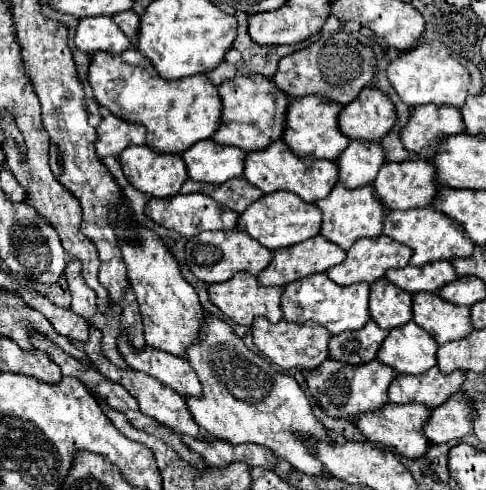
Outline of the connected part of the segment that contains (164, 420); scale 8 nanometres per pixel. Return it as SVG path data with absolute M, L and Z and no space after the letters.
M120 369L120 371L118 371L118 377L116 377L114 381L120 383L120 385L124 385L124 389L126 389L128 393L132 393L132 397L138 401L140 411L142 411L144 415L148 415L148 417L160 421L162 425L166 425L166 427L172 429L174 433L184 433L184 435L198 437L198 439L204 439L204 437L206 437L204 431L196 425L196 421L192 421L192 415L188 413L188 405L186 405L184 397L180 397L180 395L178 395L174 389L170 389L168 385L164 385L164 383L156 381L154 377L148 377L148 375L144 375L144 373L136 373L134 369L128 369L128 371Z

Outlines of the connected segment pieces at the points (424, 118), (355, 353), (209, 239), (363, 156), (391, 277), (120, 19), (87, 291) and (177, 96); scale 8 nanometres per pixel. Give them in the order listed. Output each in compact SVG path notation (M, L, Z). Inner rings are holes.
M424 105L424 109L412 111L412 117L410 117L408 125L402 129L400 139L410 153L416 153L424 159L432 159L438 143L444 137L458 135L458 133L464 133L464 131L466 131L466 127L464 127L464 121L462 121L462 113L458 109L440 109L438 105Z
M368 321L358 331L344 331L330 339L330 357L350 365L362 365L376 359L376 353L386 339L388 331Z
M204 231L196 239L186 243L186 263L190 271L206 283L222 283L234 277L238 271L258 275L274 259L274 251L254 241L246 231Z
M350 141L336 163L340 167L340 183L348 189L356 189L370 185L376 179L386 157L380 143Z
M436 261L432 265L422 267L402 267L402 269L388 269L386 279L394 285L406 289L408 293L436 293L442 285L448 285L458 275L454 271L454 265L450 261Z
M122 11L122 13L116 13L112 17L116 21L116 25L128 35L128 39L132 43L138 41L138 27L140 27L140 17L134 13L134 11Z
M70 257L68 259L68 265L66 265L66 281L68 281L68 287L70 287L70 293L72 293L72 311L82 315L82 317L94 317L98 313L98 307L96 307L96 293L84 283L84 277L82 277L82 271L80 271L80 261L76 257Z
M128 49L120 55L94 53L88 81L96 101L104 109L120 119L146 127L146 145L158 153L184 153L184 149L196 141L212 137L220 127L222 101L216 85L212 85L206 75L176 81L162 79L148 57L136 49Z

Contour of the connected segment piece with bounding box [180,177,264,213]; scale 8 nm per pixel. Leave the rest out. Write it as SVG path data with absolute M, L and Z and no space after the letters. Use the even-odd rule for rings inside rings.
M236 177L232 181L226 181L224 185L200 185L198 181L188 179L180 193L204 193L210 195L212 199L216 199L218 203L222 203L224 207L236 211L236 213L244 213L246 207L258 199L264 197L264 193L250 185L244 177Z

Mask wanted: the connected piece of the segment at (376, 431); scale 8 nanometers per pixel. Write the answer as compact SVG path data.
M388 403L386 407L378 409L378 411L370 411L370 413L362 413L356 421L360 433L372 441L372 443L380 443L386 447L394 447L402 457L406 459L418 459L426 453L430 441L424 435L424 425L430 417L432 409L426 405L418 405L418 403L408 403L408 405L394 405Z

